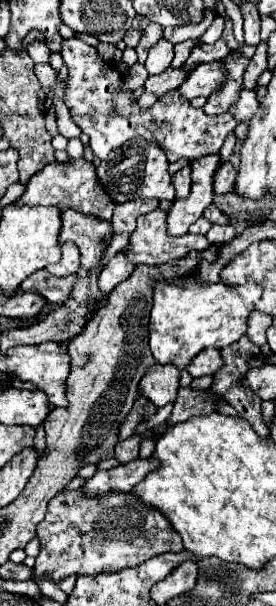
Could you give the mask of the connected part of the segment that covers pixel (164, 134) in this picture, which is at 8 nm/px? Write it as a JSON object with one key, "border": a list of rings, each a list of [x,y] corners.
{"border":[[[78,37],[64,41],[62,57],[68,65],[66,105],[74,123],[90,137],[90,147],[96,151],[98,159],[104,159],[112,149],[124,147],[128,141],[140,137],[148,143],[156,143],[158,147],[162,147],[170,163],[178,159],[194,161],[218,153],[224,139],[238,125],[232,115],[204,115],[202,109],[194,109],[188,101],[176,95],[176,91],[168,91],[152,107],[140,109],[132,93],[118,93],[122,85],[122,75],[118,73],[118,69],[102,61],[96,49]]]}

